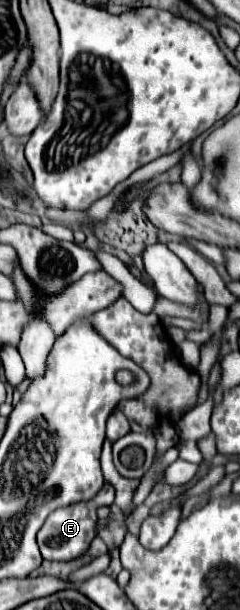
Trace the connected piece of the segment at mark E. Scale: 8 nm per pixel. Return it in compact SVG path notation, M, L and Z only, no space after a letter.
M104 484L102 490L88 502L78 502L78 504L72 504L72 506L66 506L66 508L58 508L54 510L44 526L38 530L38 546L40 546L40 554L44 560L58 560L58 562L68 562L68 560L74 560L74 558L80 558L84 552L88 552L90 548L90 542L94 540L96 536L96 522L98 522L98 516L96 516L96 510L100 506L110 506L114 502L114 488L110 484Z

